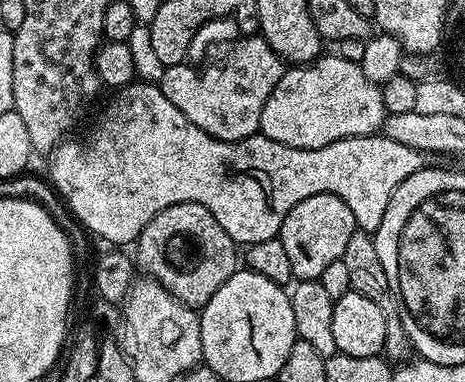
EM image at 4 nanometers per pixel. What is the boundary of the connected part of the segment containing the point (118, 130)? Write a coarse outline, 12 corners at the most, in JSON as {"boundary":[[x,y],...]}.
{"boundary":[[118,88],[51,186],[107,245],[205,205],[236,245],[329,193],[373,233],[424,152],[382,133],[213,138]]}

